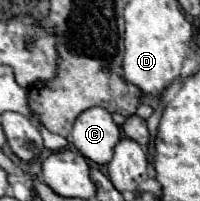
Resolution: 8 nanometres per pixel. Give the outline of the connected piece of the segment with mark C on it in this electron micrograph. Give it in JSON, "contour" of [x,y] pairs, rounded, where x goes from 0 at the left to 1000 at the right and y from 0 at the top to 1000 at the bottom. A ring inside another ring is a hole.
{"contour":[[[470,527],[380,587],[350,697],[440,796],[540,816],[600,687],[610,647],[570,617],[560,567],[510,527]]]}

